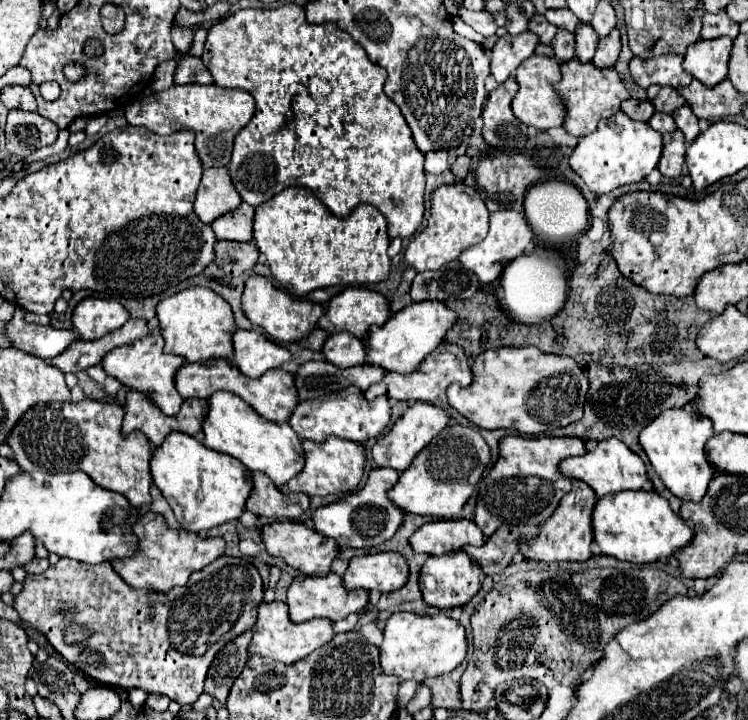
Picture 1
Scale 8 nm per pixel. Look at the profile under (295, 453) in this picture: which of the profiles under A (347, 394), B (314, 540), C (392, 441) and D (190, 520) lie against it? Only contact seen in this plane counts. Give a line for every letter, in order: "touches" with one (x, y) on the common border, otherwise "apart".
A: touches (294, 430)
B: apart
C: apart
D: touches (225, 453)

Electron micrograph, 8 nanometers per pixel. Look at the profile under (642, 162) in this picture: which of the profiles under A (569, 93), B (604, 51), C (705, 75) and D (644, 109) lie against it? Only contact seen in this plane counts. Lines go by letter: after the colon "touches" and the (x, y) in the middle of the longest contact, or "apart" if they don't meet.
A: touches (598, 124)
B: apart
C: apart
D: touches (633, 119)

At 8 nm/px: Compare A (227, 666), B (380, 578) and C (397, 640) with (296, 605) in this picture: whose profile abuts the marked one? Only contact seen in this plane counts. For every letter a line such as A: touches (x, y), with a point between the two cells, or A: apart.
A: apart
B: touches (352, 589)
C: apart

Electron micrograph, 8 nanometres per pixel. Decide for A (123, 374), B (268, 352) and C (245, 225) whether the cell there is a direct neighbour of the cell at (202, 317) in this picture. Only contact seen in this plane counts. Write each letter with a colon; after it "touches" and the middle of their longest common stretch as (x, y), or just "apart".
A: touches (169, 353)
B: touches (231, 343)
C: apart

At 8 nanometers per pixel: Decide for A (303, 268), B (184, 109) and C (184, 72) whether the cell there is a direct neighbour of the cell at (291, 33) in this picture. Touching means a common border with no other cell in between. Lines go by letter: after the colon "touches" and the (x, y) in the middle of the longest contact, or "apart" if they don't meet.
A: touches (329, 209)
B: touches (247, 122)
C: touches (208, 70)

